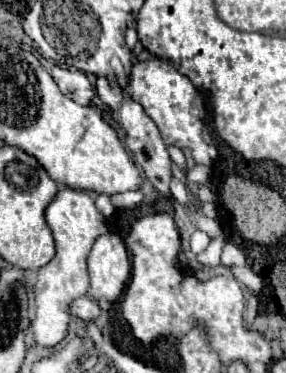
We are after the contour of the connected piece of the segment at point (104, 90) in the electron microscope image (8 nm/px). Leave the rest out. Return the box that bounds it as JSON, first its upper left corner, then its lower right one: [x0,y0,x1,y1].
[96,78,122,110]

